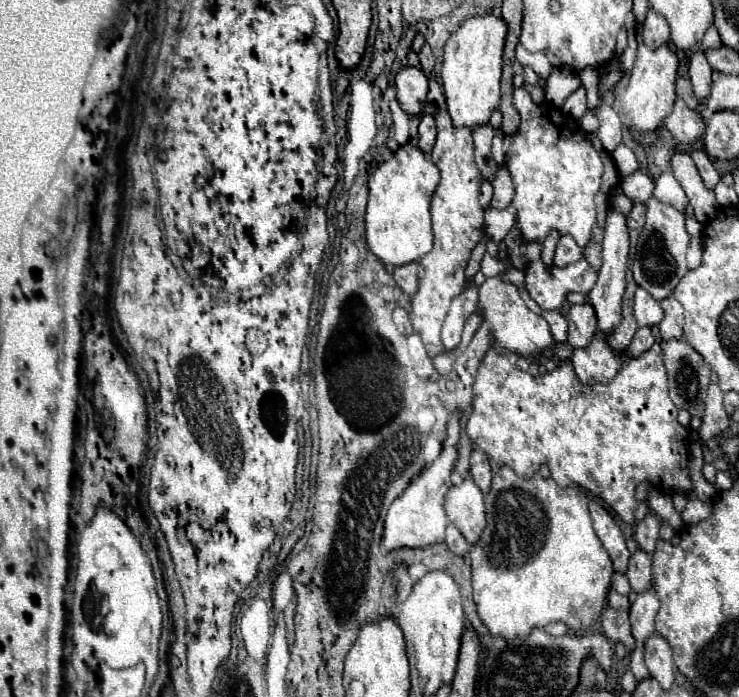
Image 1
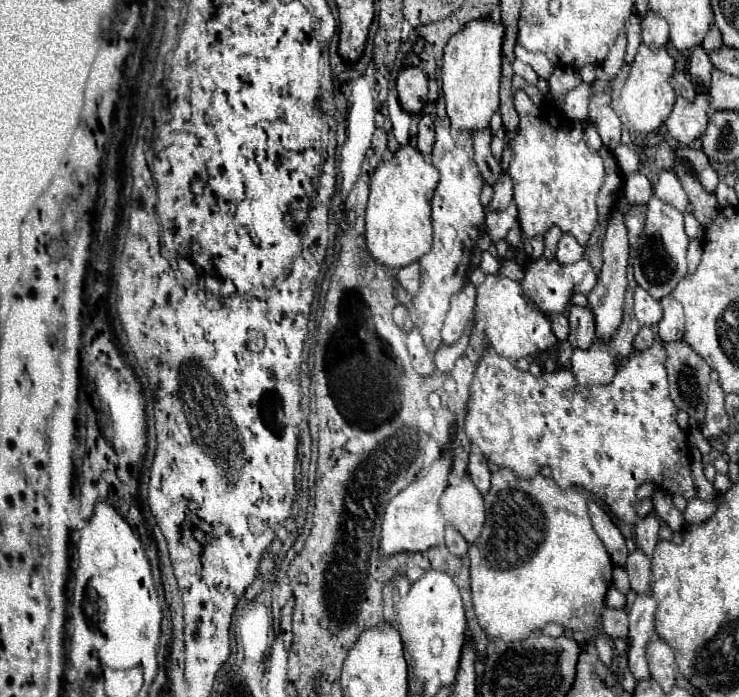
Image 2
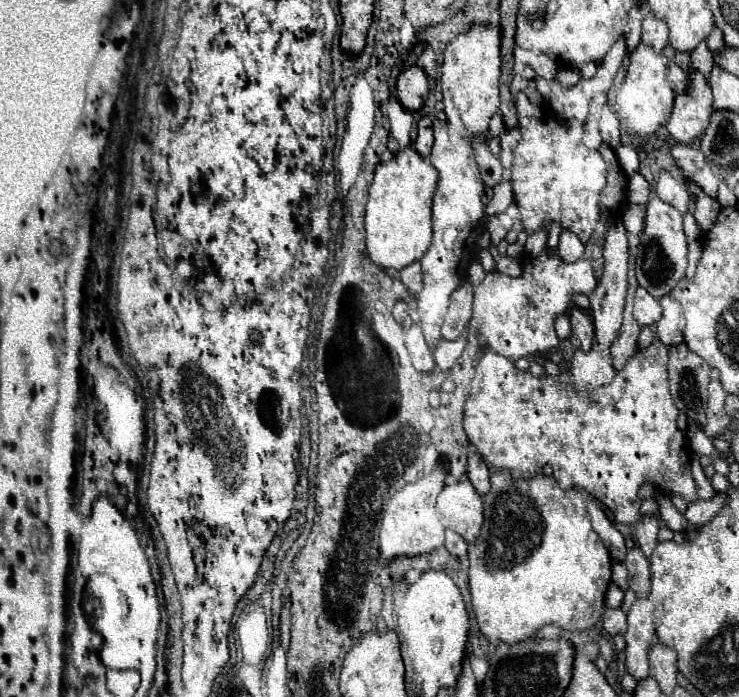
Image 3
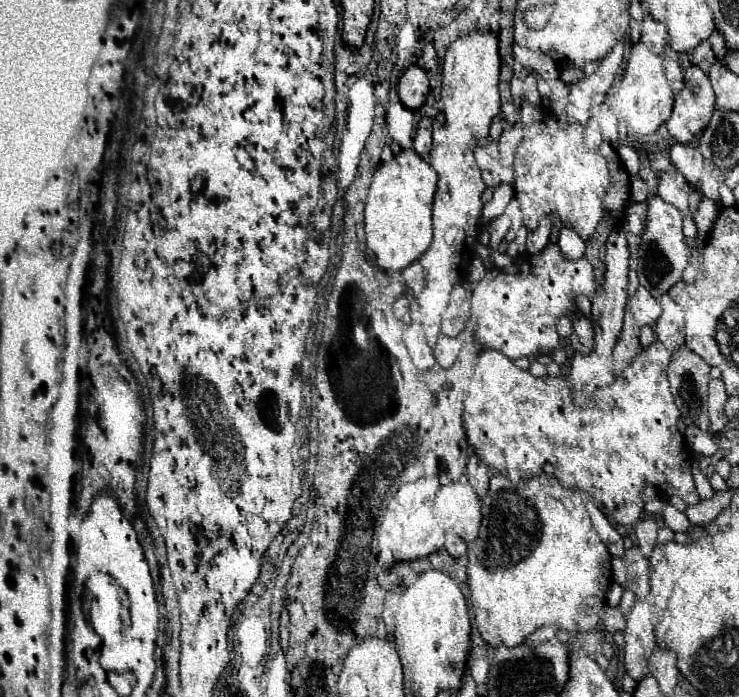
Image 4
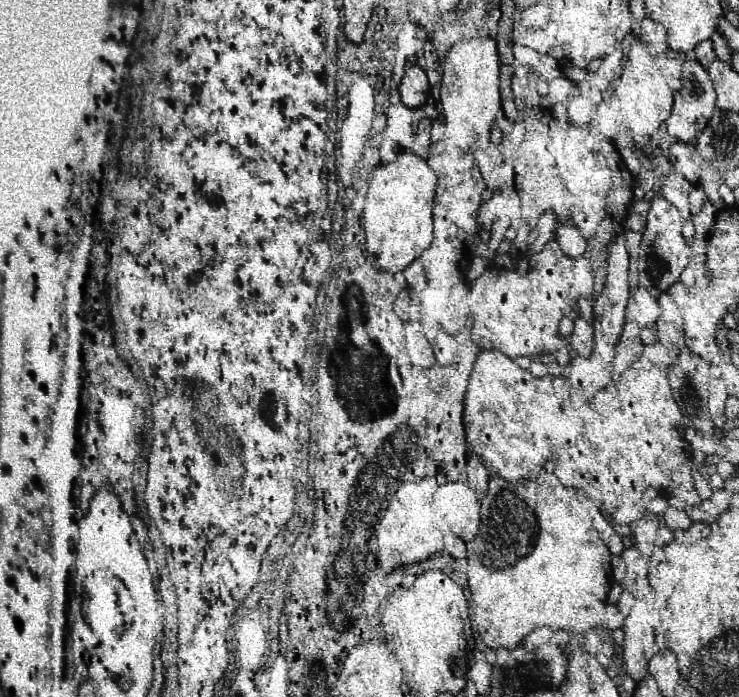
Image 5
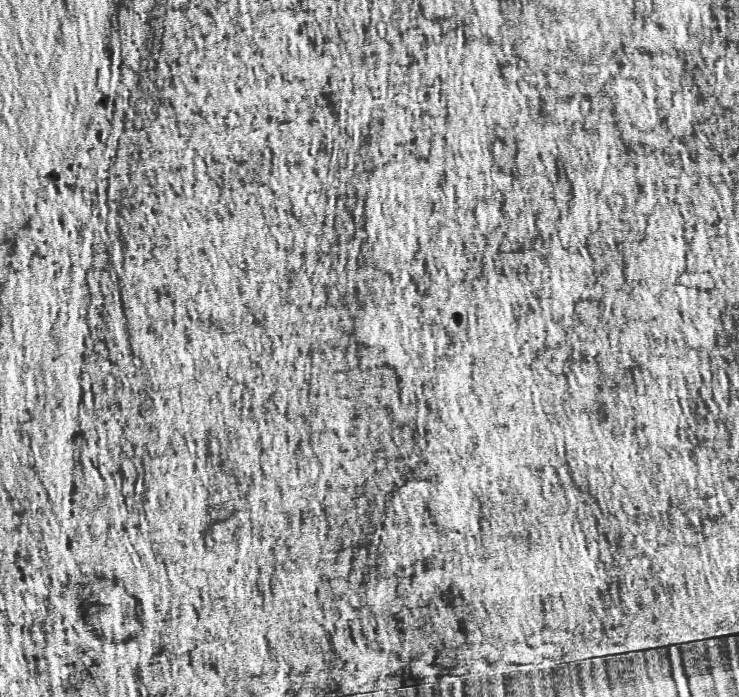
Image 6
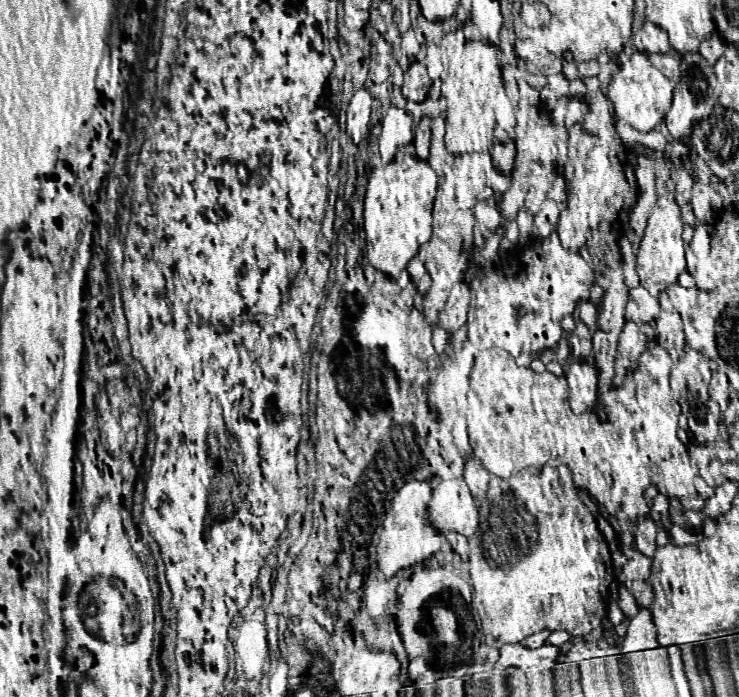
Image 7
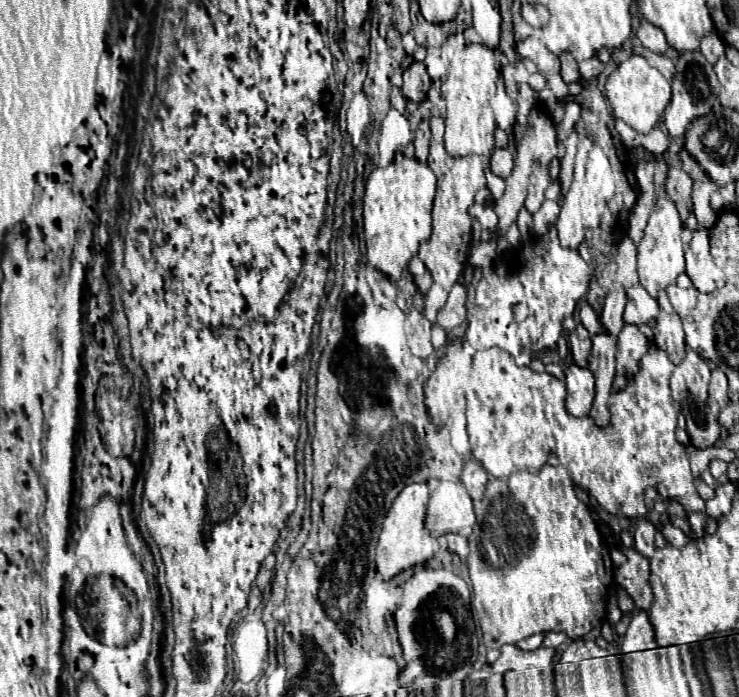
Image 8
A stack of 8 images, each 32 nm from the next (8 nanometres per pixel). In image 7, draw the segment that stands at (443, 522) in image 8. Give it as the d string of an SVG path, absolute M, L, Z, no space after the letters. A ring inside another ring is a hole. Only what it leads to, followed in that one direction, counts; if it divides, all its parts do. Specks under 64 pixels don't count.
M442 480L432 488L428 522L436 532L450 530L464 538L470 538L476 532L476 502L462 480Z

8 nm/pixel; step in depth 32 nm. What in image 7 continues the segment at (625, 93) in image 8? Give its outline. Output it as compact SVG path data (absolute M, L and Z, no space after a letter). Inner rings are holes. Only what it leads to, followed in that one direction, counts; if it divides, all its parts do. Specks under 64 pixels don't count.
M634 52L628 60L620 64L618 72L610 78L606 86L606 96L612 100L618 118L622 118L638 132L650 132L664 120L664 114L672 104L672 86L662 76L662 72L646 60L642 52Z

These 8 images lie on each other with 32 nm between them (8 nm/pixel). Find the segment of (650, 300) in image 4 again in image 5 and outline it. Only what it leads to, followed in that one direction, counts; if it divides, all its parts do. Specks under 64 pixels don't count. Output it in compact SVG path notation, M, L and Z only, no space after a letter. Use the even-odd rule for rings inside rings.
M638 288L636 294L630 298L630 304L628 304L628 314L630 318L634 318L638 324L642 326L648 326L648 324L654 324L660 316L660 304L658 304L658 298L652 296L646 288Z

